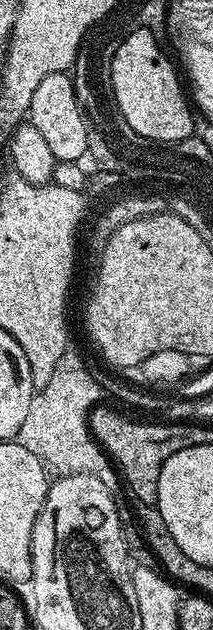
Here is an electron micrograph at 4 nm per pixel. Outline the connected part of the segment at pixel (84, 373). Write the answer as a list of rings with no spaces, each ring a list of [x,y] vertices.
[[[75,350],[66,351],[47,384],[34,393],[17,441],[36,458],[40,458],[52,469],[54,467],[58,475],[93,474],[102,479],[109,489],[114,489],[119,482],[116,469],[94,440],[89,425],[83,424],[83,414],[89,414],[100,403],[100,394],[101,388],[82,358]]]

